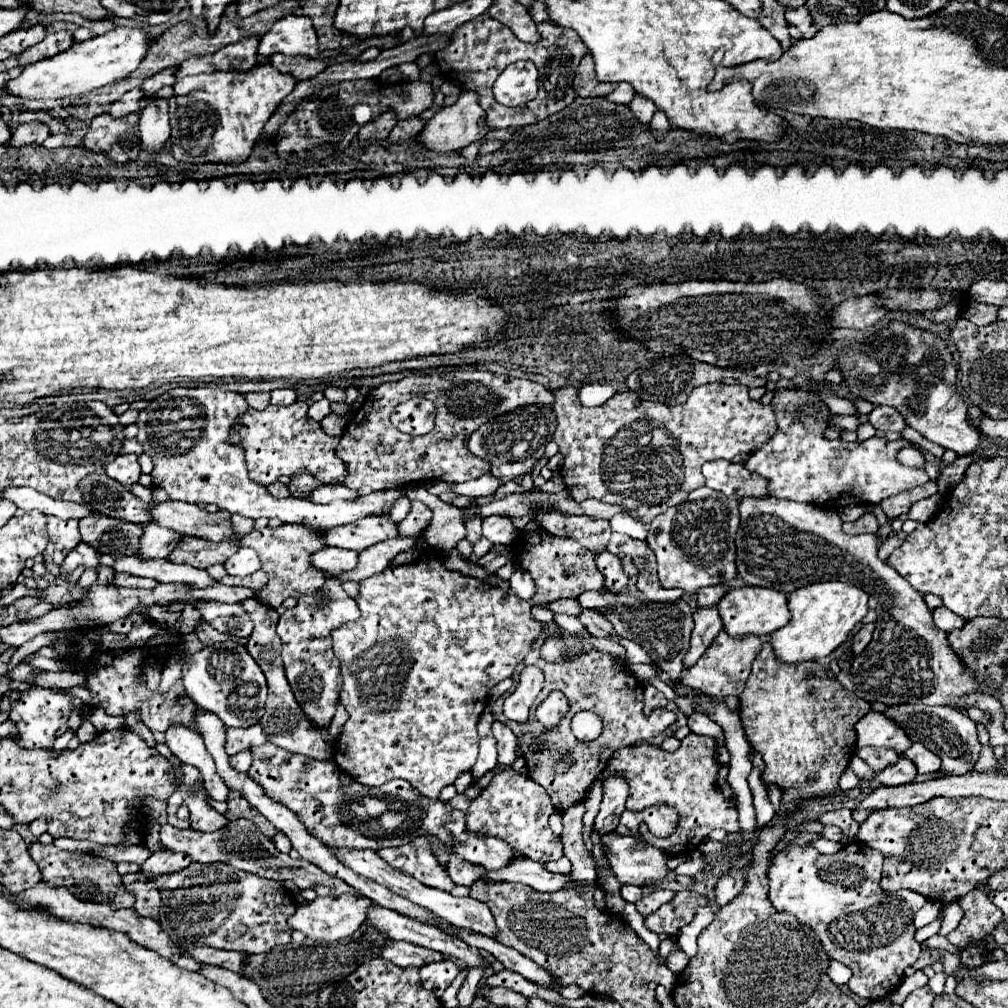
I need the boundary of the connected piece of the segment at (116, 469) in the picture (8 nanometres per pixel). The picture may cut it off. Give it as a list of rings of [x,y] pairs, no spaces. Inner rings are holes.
[[[137,454],[117,456],[113,462],[109,462],[105,466],[105,472],[107,472],[107,476],[115,478],[123,486],[131,486],[141,476],[141,468],[139,468],[139,462],[137,462]]]

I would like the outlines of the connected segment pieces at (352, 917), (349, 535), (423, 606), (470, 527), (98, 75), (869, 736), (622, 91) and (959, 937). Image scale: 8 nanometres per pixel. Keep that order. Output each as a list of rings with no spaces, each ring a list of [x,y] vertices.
[[[341,894],[337,898],[315,898],[313,902],[305,904],[305,906],[297,906],[295,914],[289,916],[289,926],[293,930],[303,932],[307,938],[311,940],[319,940],[319,942],[333,942],[333,940],[341,940],[351,936],[365,920],[369,908],[369,898],[353,898],[351,894]]]
[[[387,514],[379,516],[369,516],[363,518],[361,522],[345,524],[345,526],[335,526],[335,528],[325,528],[325,542],[327,546],[337,546],[337,548],[347,548],[361,552],[377,542],[397,538],[397,526]]]
[[[431,550],[427,554],[421,554],[411,564],[403,564],[403,566],[395,566],[395,568],[389,566],[381,574],[365,578],[361,582],[361,592],[355,598],[355,602],[361,610],[361,616],[355,622],[345,624],[331,632],[333,650],[335,650],[337,658],[341,660],[341,676],[343,676],[343,688],[341,688],[339,700],[349,712],[349,720],[345,722],[343,732],[339,734],[337,746],[333,748],[333,752],[335,752],[337,766],[347,776],[351,776],[353,780],[357,780],[359,784],[363,784],[367,788],[379,788],[389,780],[403,778],[403,780],[411,782],[417,790],[421,790],[421,794],[425,794],[427,798],[437,798],[439,792],[445,786],[453,784],[461,772],[471,770],[471,766],[475,764],[475,758],[477,758],[477,728],[475,726],[477,726],[481,712],[487,706],[489,690],[515,672],[515,668],[523,662],[523,658],[533,650],[533,642],[537,640],[537,636],[543,632],[543,626],[545,626],[543,622],[533,618],[531,602],[521,600],[521,598],[513,596],[511,592],[509,592],[507,602],[501,602],[501,598],[503,598],[503,592],[499,588],[495,588],[487,582],[475,580],[471,576],[463,576],[459,572],[449,572],[443,566],[443,556],[437,552],[431,552]]]
[[[473,516],[473,518],[469,518],[469,522],[465,522],[465,526],[467,526],[467,536],[465,536],[465,538],[467,538],[471,544],[479,542],[479,540],[481,540],[481,518]]]
[[[113,28],[87,42],[73,44],[69,50],[55,54],[53,58],[25,66],[17,78],[5,84],[5,90],[21,98],[65,98],[85,94],[135,72],[151,44],[153,40],[141,28]]]
[[[869,712],[867,716],[863,716],[855,724],[855,730],[857,730],[857,748],[885,746],[895,750],[897,754],[903,754],[911,746],[907,734],[895,722],[889,722],[883,714],[877,712]]]
[[[619,84],[617,88],[615,88],[615,92],[611,92],[607,98],[611,100],[611,102],[617,102],[617,104],[629,104],[631,102],[631,98],[633,98],[633,94],[635,94],[635,90],[633,90],[633,86],[629,86],[629,84]]]
[[[969,892],[957,900],[965,912],[959,926],[947,936],[953,946],[967,946],[989,936],[1001,922],[1001,910],[983,894]]]

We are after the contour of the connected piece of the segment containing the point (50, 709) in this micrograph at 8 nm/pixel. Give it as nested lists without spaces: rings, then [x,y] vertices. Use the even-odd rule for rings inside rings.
[[[33,688],[23,692],[21,700],[11,708],[9,718],[13,718],[13,722],[17,722],[19,726],[19,734],[17,734],[17,742],[21,742],[21,746],[25,748],[49,748],[49,744],[53,744],[57,740],[57,730],[65,724],[65,716],[71,710],[71,696],[49,690],[49,688]]]

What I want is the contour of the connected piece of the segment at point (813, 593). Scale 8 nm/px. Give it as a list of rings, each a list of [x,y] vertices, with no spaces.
[[[815,582],[797,588],[789,594],[789,624],[769,636],[777,658],[781,658],[781,662],[791,664],[803,660],[817,660],[831,654],[847,638],[853,626],[865,618],[869,610],[867,598],[869,596],[863,588],[847,582]]]

